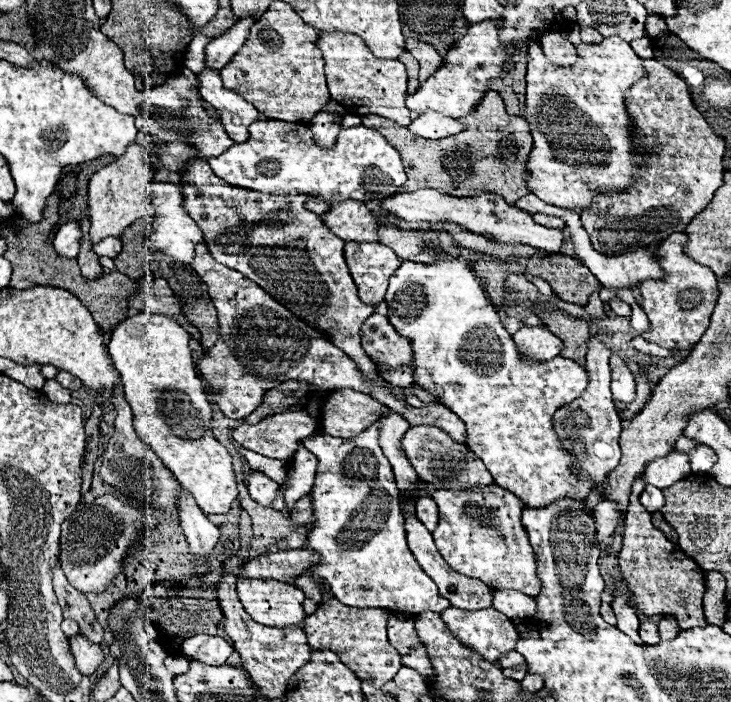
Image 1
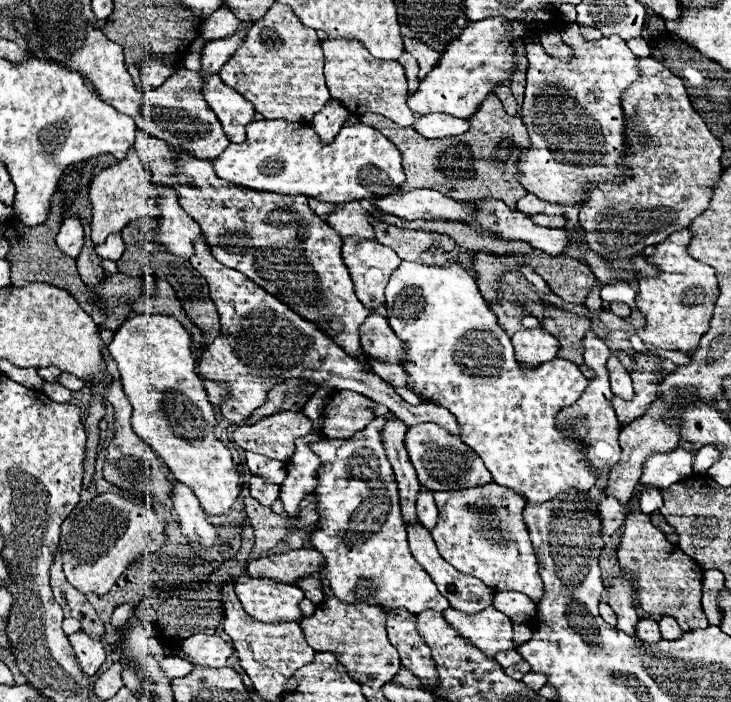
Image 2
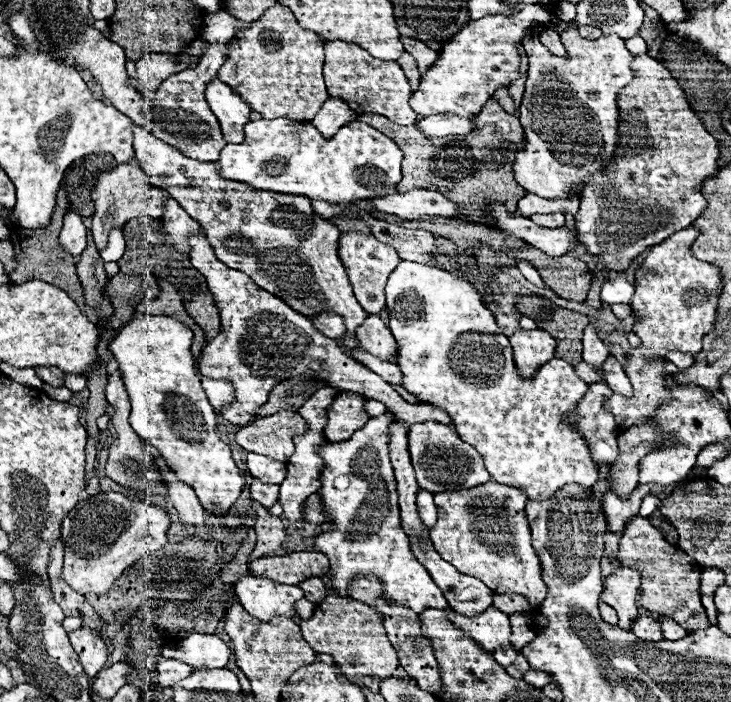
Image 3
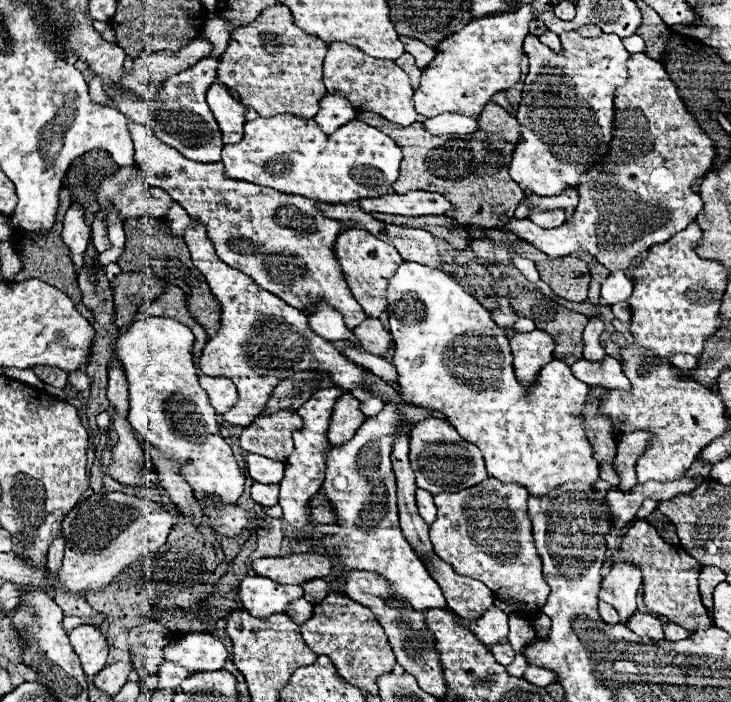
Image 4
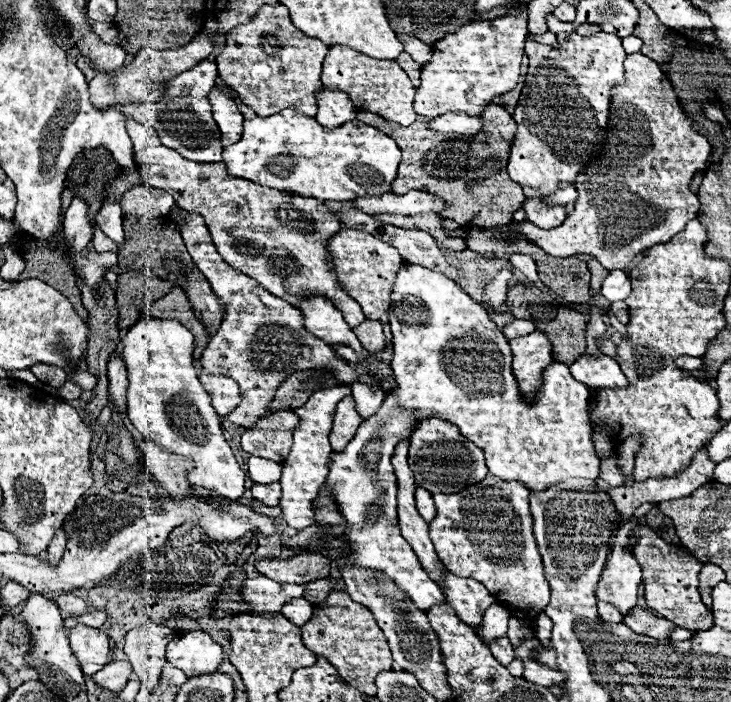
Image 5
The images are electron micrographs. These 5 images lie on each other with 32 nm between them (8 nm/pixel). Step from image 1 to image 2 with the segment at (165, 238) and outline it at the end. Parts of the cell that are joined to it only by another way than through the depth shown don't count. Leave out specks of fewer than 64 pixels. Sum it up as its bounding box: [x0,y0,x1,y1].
[156,186,202,260]

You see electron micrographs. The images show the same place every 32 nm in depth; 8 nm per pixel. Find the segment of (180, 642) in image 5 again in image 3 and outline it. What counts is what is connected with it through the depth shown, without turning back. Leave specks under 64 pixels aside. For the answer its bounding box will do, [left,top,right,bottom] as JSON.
[162,632,232,670]

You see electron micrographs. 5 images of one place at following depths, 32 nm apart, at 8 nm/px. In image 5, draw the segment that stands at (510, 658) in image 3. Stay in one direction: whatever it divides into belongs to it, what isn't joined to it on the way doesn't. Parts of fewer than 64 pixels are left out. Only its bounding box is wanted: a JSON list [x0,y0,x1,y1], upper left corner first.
[488,636,514,666]

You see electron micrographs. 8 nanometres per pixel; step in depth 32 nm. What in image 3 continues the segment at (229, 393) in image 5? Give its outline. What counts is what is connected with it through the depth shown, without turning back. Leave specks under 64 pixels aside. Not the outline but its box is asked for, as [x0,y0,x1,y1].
[200,376,234,412]

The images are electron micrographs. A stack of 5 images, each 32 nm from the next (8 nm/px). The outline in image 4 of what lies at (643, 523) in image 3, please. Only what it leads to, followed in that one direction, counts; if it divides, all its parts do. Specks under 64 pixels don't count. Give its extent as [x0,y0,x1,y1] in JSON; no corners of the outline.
[622,520,712,632]

